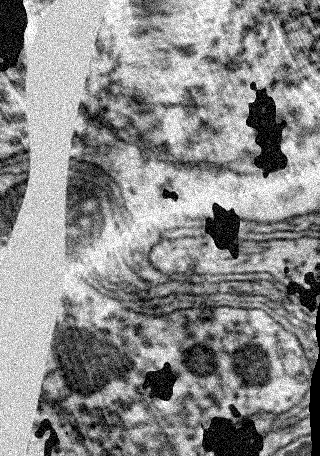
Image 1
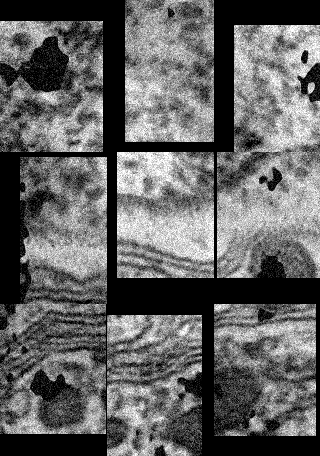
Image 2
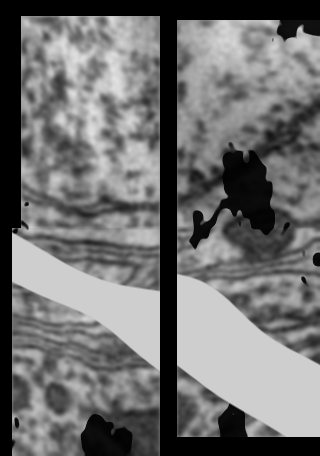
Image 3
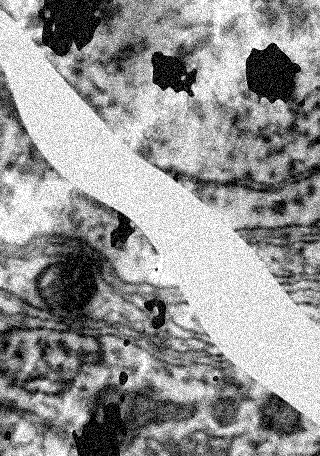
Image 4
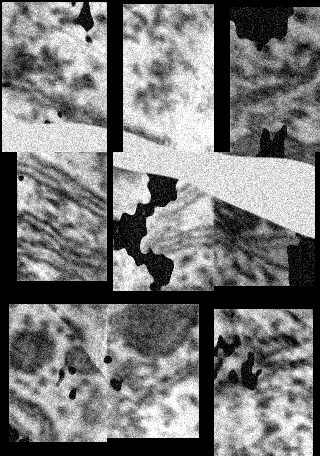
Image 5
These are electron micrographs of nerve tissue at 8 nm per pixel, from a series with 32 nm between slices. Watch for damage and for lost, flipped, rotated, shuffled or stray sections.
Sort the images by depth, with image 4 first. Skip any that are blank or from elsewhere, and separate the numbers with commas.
4, 3, 2, 1, 5

